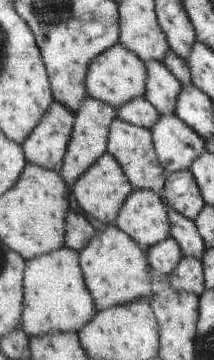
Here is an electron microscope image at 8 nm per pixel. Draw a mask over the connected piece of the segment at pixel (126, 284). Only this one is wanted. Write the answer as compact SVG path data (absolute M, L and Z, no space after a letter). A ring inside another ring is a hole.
M110 224L102 231L95 231L89 243L78 252L79 267L97 311L134 302L139 298L150 299L153 268L147 263L147 256L142 250L124 231Z

